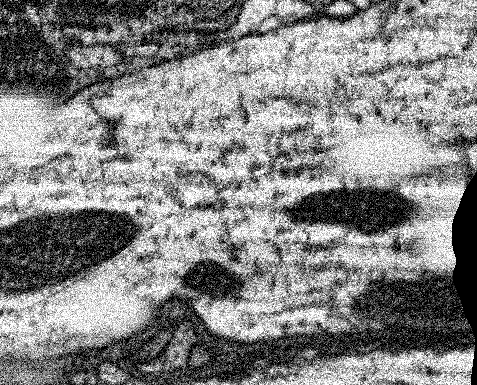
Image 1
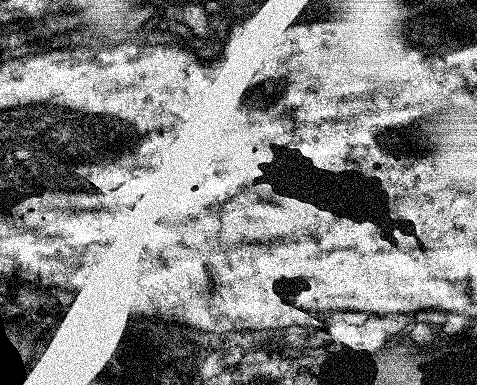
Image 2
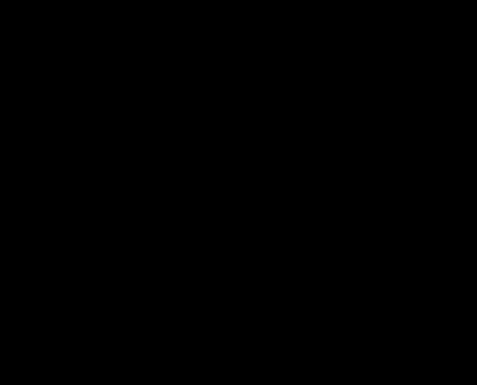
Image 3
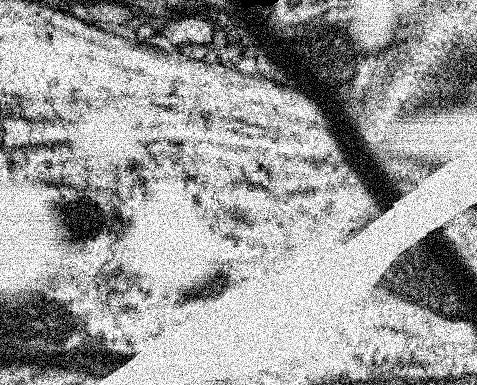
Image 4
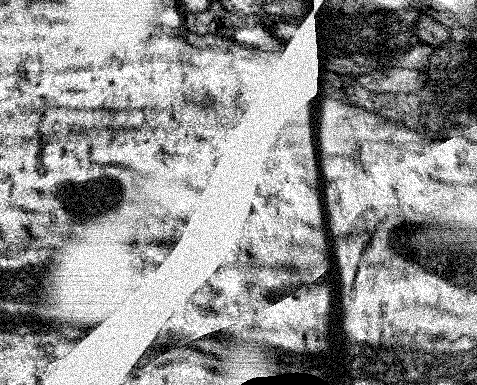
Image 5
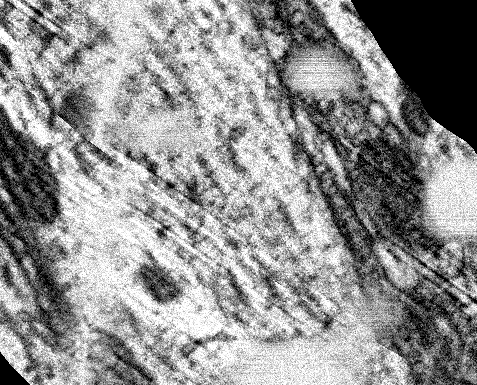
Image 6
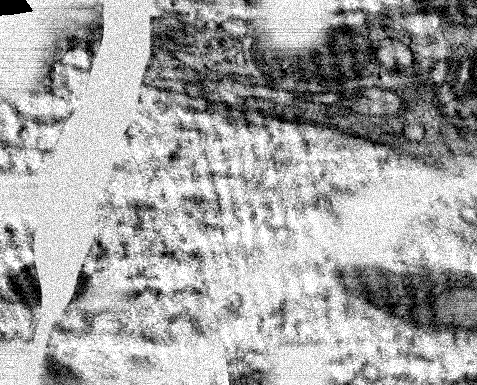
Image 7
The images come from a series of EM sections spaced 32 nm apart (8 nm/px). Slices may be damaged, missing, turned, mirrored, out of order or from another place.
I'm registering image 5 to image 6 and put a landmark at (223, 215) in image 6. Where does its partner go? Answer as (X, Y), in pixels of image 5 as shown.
(296, 180)

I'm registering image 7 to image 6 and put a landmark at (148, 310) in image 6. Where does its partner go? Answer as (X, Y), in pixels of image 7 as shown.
(239, 330)

